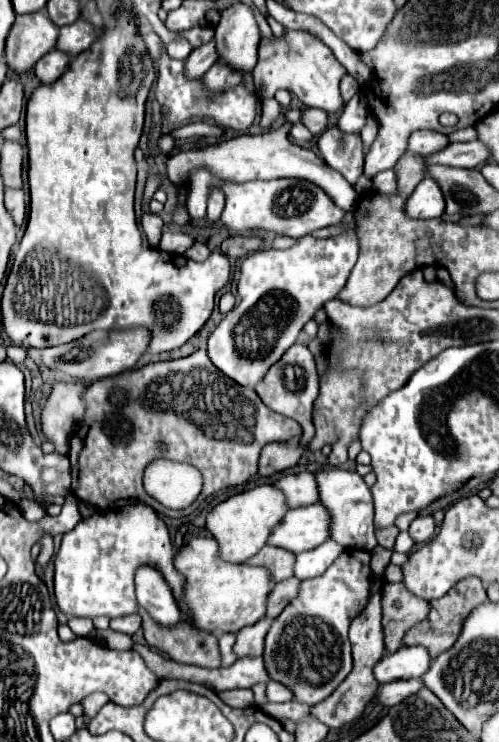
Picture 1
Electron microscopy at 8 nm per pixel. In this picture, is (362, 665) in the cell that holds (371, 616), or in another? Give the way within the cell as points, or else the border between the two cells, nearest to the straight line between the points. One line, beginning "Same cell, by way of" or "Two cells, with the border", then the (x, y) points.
Same cell, by way of (372, 638)

